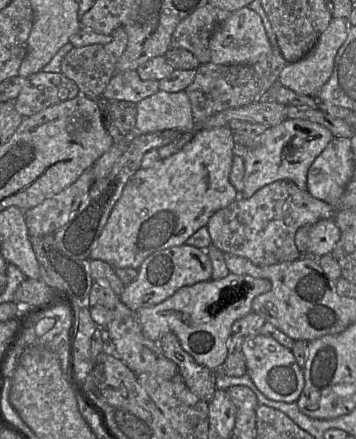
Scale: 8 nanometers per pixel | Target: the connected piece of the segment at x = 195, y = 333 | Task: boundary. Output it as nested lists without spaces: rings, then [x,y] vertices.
[[[230,272],[218,280],[210,279],[183,286],[163,302],[134,313],[137,313],[142,333],[147,339],[158,342],[166,333],[172,332],[197,363],[215,370],[227,357],[233,324],[252,311],[255,297],[270,289],[271,282],[268,279]]]

